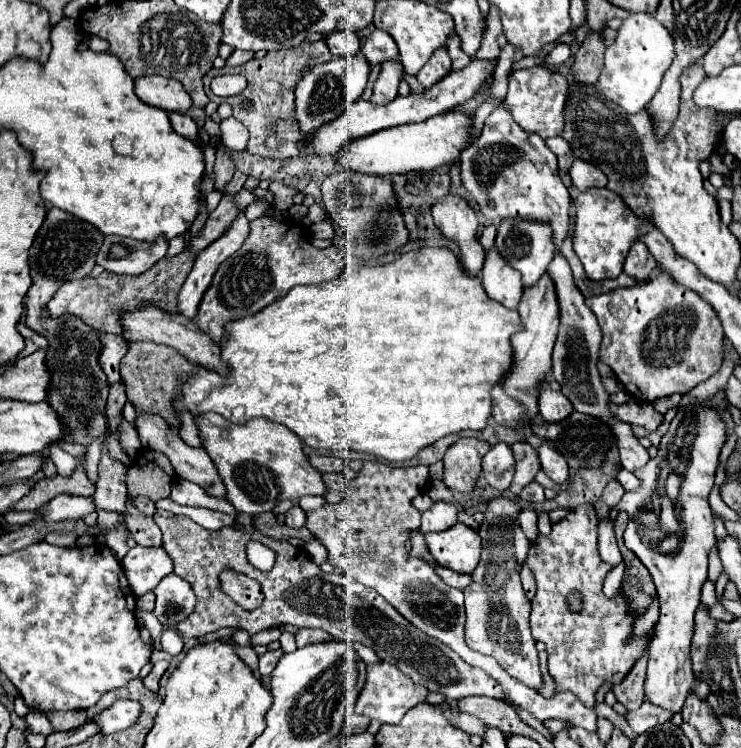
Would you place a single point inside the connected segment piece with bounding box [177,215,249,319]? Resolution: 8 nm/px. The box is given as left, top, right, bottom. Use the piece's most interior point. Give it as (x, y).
(208, 261)

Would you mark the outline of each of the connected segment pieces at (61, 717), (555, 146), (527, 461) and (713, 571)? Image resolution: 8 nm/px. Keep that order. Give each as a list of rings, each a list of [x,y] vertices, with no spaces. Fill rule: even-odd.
[[[49,711],[47,719],[51,721],[55,731],[69,731],[87,723],[87,713],[85,711]]]
[[[551,137],[548,138],[545,142],[549,149],[551,149],[551,151],[556,156],[572,153],[569,143],[567,143],[567,141],[565,141],[565,139],[563,139],[562,137]]]
[[[521,441],[521,443],[513,443],[511,445],[513,453],[515,453],[515,461],[517,461],[517,473],[513,477],[513,483],[511,483],[511,491],[513,493],[519,493],[525,485],[529,485],[537,471],[541,469],[541,463],[539,463],[539,457],[537,457],[537,449],[531,447],[529,443]]]
[[[713,547],[713,549],[709,551],[709,579],[711,579],[711,581],[717,581],[721,569],[723,569],[723,565],[721,565],[721,559],[719,559],[719,553],[717,553],[717,547]]]

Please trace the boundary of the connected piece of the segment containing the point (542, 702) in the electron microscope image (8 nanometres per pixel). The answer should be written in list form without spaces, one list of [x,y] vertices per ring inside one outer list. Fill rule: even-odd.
[[[365,461],[357,477],[349,483],[347,497],[337,505],[323,505],[315,511],[307,511],[305,527],[319,537],[325,545],[329,557],[327,561],[335,565],[341,573],[351,575],[355,581],[375,589],[383,599],[387,599],[409,623],[413,623],[423,633],[443,641],[451,647],[463,661],[485,669],[495,677],[509,699],[523,709],[529,709],[537,719],[545,721],[551,717],[565,719],[573,725],[587,729],[597,727],[599,715],[593,707],[585,707],[573,693],[563,691],[551,699],[543,699],[535,689],[529,689],[521,681],[507,675],[493,657],[471,651],[463,639],[465,607],[463,593],[449,587],[435,569],[417,557],[411,557],[409,533],[417,531],[421,525],[421,513],[411,507],[411,499],[421,493],[429,481],[429,469],[425,465],[415,467],[393,467],[381,461]]]

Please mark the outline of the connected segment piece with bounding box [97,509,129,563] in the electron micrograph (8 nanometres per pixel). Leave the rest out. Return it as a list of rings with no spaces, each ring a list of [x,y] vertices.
[[[97,509],[97,513],[99,513],[97,525],[103,525],[103,527],[109,529],[109,533],[105,535],[107,547],[117,557],[117,561],[123,563],[123,557],[125,557],[125,553],[129,550],[128,546],[125,545],[125,539],[129,537],[129,533],[127,533],[127,525],[123,521],[123,515],[101,511],[101,509]]]

